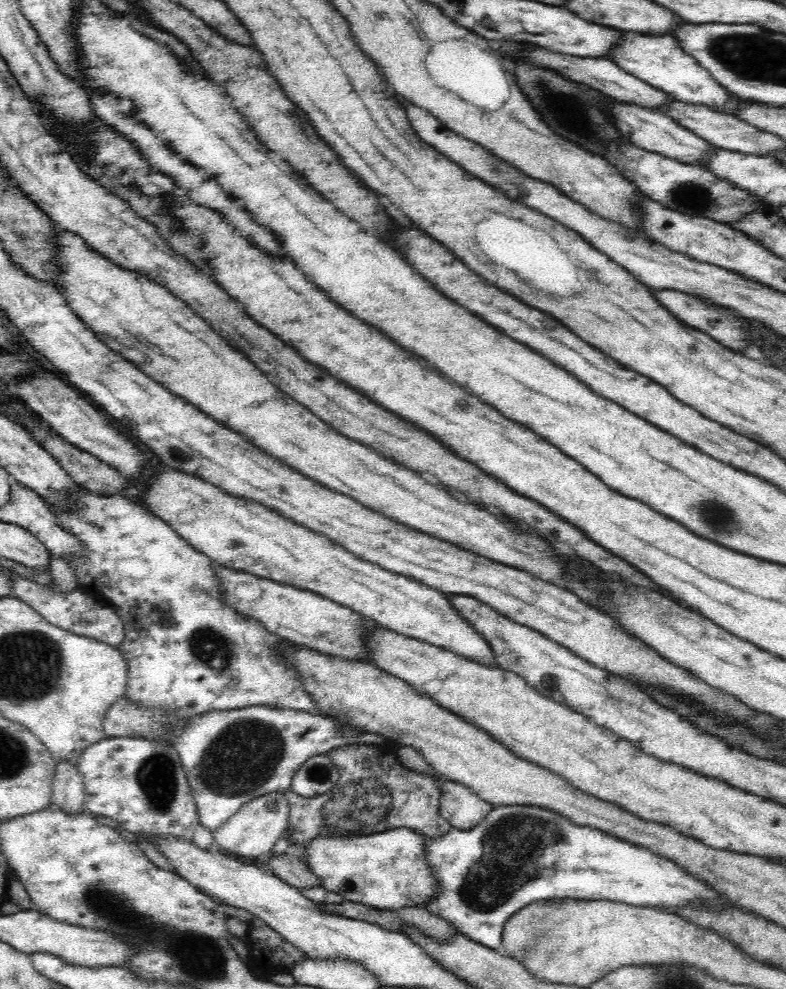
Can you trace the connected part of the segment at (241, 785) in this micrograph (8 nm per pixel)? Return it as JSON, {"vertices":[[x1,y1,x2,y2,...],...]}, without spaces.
{"vertices":[[266,706,209,710,190,719,171,745,181,758,199,823,216,830,250,800,288,790,296,768,313,754,326,754,331,748,356,743,386,746,386,738,376,733,345,740,338,725,332,717]]}

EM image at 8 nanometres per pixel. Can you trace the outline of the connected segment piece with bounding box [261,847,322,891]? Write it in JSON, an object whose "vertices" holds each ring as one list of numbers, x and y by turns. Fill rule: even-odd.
{"vertices":[[289,847,286,853,271,861,268,861,269,857,270,853,264,855,261,859,261,862,265,863,265,869,290,886,299,891,306,890,306,888,322,887,320,877,314,875,310,865,294,848]]}

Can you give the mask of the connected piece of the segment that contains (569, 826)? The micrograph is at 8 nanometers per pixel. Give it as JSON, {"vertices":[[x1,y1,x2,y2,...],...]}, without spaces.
{"vertices":[[514,804,514,806,496,806,494,810,491,810,480,821,478,826,474,826,474,828,468,831,452,828,446,836,442,836,442,838,428,838,426,843,428,843,428,846,426,846,426,855,428,855,430,863,436,867,436,872,434,873,436,873,436,877,438,877,438,896,436,896,426,908,430,909,434,914,449,920,466,938,469,938,476,944,486,946,486,948,494,949,496,952,507,957,508,951,502,946,504,924,506,924,506,921,510,920,510,916,514,916,518,910,528,906,528,904,537,903,538,901,552,901,553,899,580,899,584,901,609,900,610,902,627,904,628,906,654,908,667,912,674,910,674,908,686,908,686,906,701,906,701,908,705,908,706,910,726,910,728,906,739,908,738,904,734,903,734,901,726,899,722,893,718,893,718,891,706,883,706,881,698,878,696,875,692,875,692,873,680,867,680,865,676,864,673,860,651,853,646,847,620,840,618,837,609,835,590,825,574,824,573,821,570,822,570,820,568,820,568,817,551,811,550,809,542,808,542,812,538,812,538,808,534,805,524,806,524,804,522,804,522,806,520,806,520,804]]}

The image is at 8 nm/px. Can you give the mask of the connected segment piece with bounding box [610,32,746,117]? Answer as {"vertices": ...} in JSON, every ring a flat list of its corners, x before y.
{"vertices":[[625,32,626,41,611,53,610,60,618,64,622,71,628,72,658,88,663,92,672,95,675,100,686,104,699,104,714,112,738,116,738,110,742,110,742,104,746,100,734,93,730,93,719,84,712,74,704,68,694,56,687,54,672,36,640,36,634,32]]}

